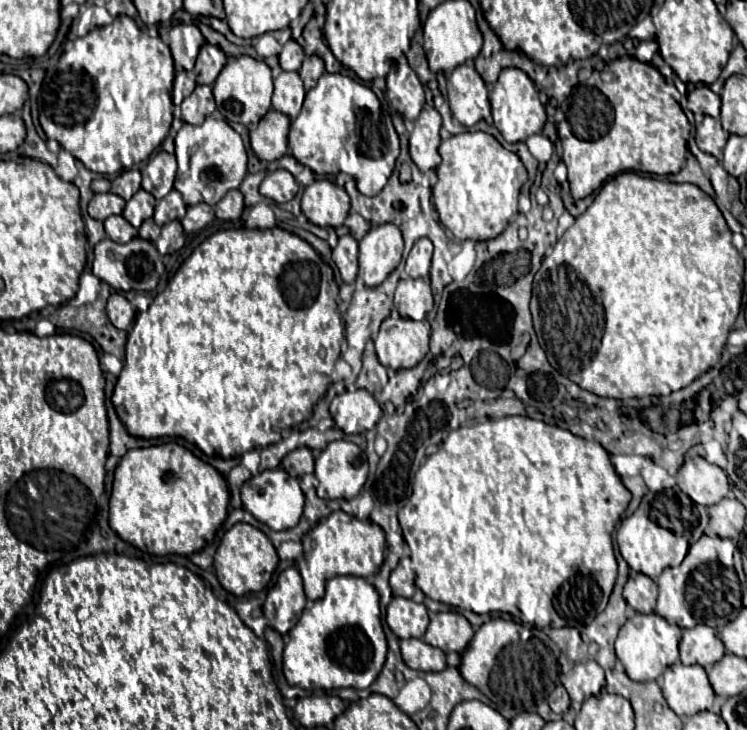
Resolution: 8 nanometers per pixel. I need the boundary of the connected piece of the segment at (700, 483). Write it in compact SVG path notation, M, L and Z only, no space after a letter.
M700 456L686 458L678 474L680 478L676 478L676 484L680 486L680 490L702 506L720 502L730 490L726 472L714 464L708 464Z

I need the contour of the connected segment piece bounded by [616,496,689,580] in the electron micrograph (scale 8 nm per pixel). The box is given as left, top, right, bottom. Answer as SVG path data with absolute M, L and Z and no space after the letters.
M646 496L638 510L624 518L620 528L616 530L616 542L622 558L628 562L628 566L634 572L642 572L650 576L652 580L662 574L662 570L675 567L682 563L689 550L689 541L685 536L678 535L671 530L658 526L654 520L650 520L650 498Z

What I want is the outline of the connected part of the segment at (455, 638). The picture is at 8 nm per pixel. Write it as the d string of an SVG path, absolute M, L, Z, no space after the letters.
M438 612L430 620L430 626L424 634L424 642L442 652L458 652L462 654L472 640L474 630L470 622L458 612Z

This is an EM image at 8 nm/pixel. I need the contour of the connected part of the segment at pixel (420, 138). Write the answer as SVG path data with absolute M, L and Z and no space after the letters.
M426 106L414 122L414 130L410 134L410 156L422 172L434 170L442 160L438 154L440 128L442 118L432 106Z

